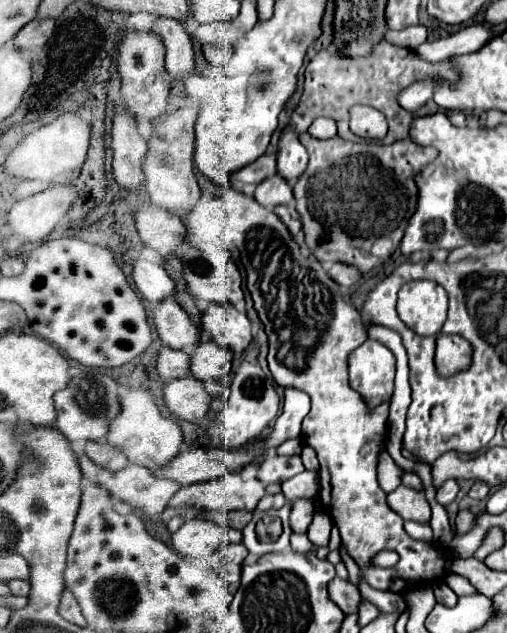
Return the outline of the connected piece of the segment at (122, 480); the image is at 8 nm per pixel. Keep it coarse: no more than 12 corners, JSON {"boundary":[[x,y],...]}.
{"boundary":[[79,453],[85,479],[113,497],[161,513],[181,487],[129,463],[109,471]]}

